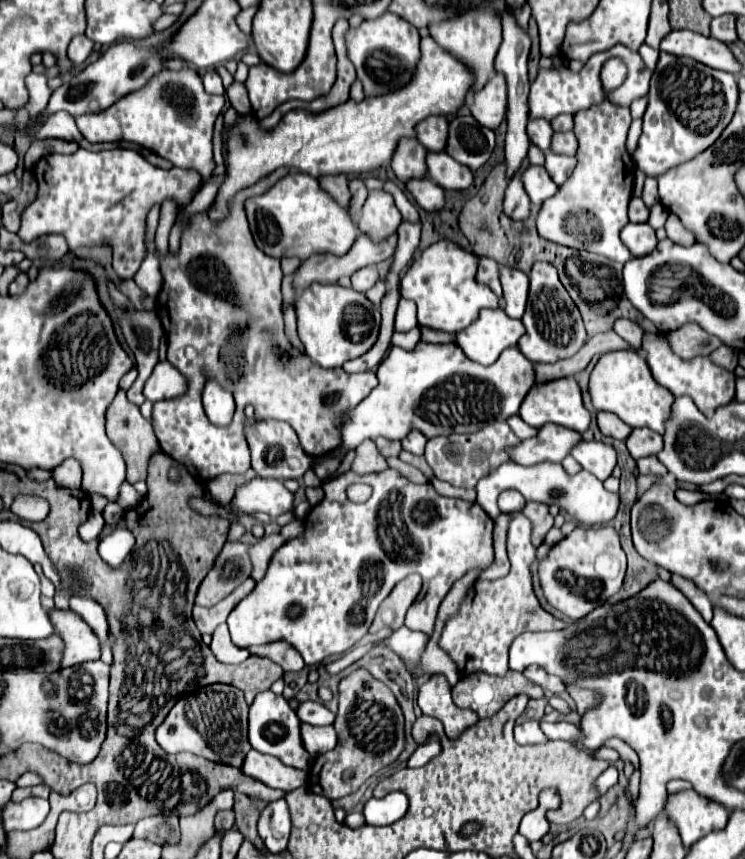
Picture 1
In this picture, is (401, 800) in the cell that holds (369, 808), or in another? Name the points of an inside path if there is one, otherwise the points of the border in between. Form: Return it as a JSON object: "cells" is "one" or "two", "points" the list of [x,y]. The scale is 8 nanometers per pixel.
{"cells":"one","points":[[385,807]]}

